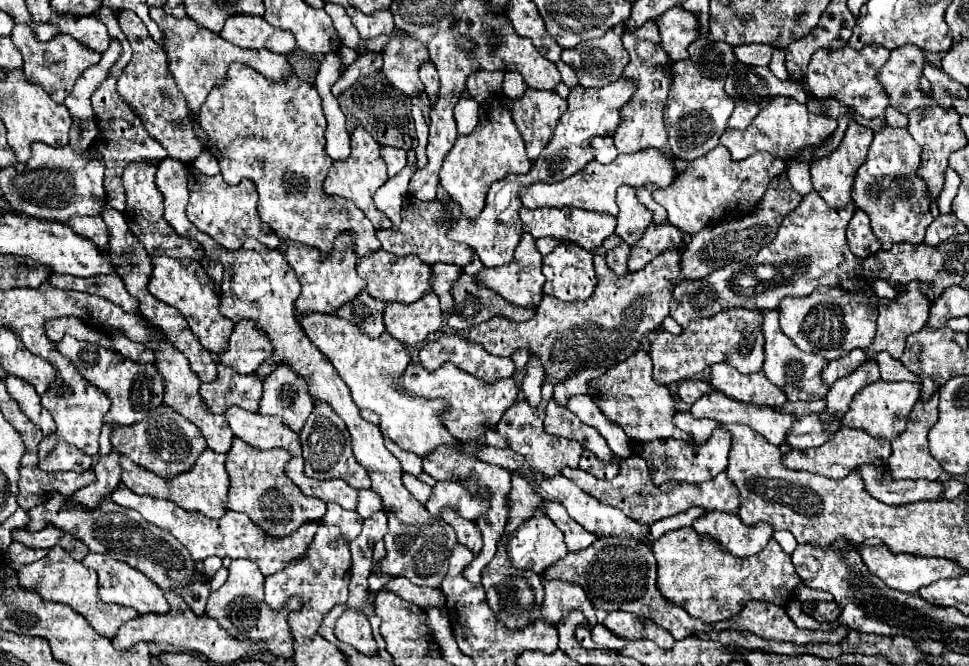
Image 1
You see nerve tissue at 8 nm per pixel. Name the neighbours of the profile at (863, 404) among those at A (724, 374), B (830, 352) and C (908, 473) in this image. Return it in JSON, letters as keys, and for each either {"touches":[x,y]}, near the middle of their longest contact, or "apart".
{"A":"apart","B":"apart","C":{"touches":[906,421]}}

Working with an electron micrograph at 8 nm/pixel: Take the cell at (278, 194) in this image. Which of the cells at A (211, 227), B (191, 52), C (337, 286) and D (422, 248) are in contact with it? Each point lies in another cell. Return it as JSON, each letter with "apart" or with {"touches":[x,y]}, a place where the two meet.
{"A":{"touches":[256,204]},"B":{"touches":[246,65]},"C":{"touches":[308,246]},"D":{"touches":[378,239]}}

